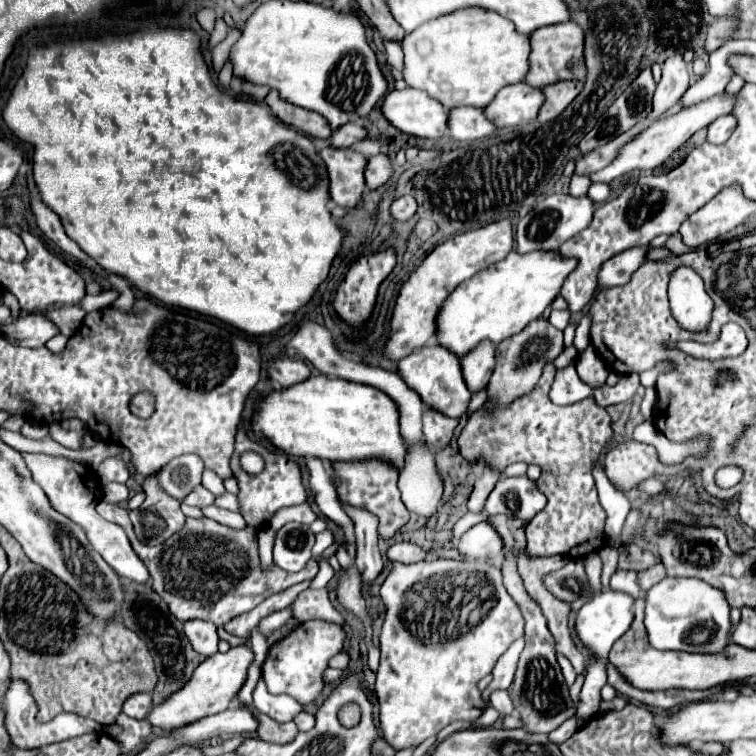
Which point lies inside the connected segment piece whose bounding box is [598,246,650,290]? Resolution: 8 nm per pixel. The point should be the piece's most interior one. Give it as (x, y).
(617, 270)

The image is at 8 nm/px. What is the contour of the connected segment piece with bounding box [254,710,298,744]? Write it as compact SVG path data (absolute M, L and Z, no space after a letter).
M254 710L254 714L258 714L258 722L260 722L260 728L258 728L258 734L264 742L270 742L270 744L290 744L298 730L296 730L296 724L294 722L286 722L286 724L278 724L276 720L268 718L266 714L260 714L258 710Z

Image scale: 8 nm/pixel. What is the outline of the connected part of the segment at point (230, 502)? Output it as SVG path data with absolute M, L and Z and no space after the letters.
M226 492L226 494L220 494L220 496L214 498L214 504L238 512L238 502L236 502L236 496L234 496L234 494L228 494L228 492Z

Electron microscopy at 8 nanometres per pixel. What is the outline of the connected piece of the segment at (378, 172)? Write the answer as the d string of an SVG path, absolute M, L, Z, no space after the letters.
M376 154L376 156L370 156L368 162L366 162L366 184L370 190L382 186L390 174L392 174L392 162L388 156L384 154Z

